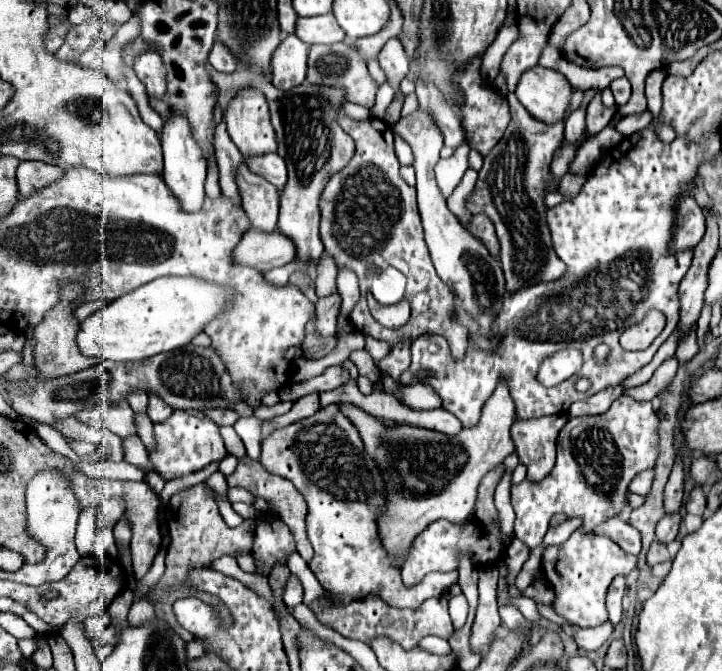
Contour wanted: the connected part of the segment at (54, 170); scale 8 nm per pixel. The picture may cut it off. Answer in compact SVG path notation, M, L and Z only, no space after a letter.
M21 162L17 166L17 186L23 198L29 198L43 190L45 186L57 182L63 176L59 166L51 166L45 162Z

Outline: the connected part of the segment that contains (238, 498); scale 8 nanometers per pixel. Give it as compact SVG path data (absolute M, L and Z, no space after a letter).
M229 488L229 500L231 502L245 502L245 504L253 504L255 496L243 488Z

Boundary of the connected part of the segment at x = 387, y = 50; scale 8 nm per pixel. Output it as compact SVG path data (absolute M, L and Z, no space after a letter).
M397 38L387 40L387 44L379 52L379 66L383 68L387 82L395 90L395 98L401 98L399 82L407 76L409 72L409 58L403 50L403 44Z

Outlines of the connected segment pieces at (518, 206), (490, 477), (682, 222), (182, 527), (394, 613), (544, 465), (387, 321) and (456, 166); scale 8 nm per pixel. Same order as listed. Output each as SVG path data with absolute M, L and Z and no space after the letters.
M517 98L509 100L509 106L511 106L511 122L509 122L503 138L495 146L495 150L491 150L485 156L485 164L479 170L475 190L467 196L465 204L467 204L467 210L471 214L485 212L493 220L493 224L497 228L497 238L501 242L499 262L501 262L501 268L505 274L507 294L515 294L517 290L523 290L527 286L557 280L565 272L563 262L559 260L559 256L553 250L551 232L549 232L547 216L545 216L545 186L551 180L549 164L553 158L553 152L559 148L559 144L563 140L563 122L557 122L555 126L547 126L547 124L535 120L531 114L519 114L519 100Z
M499 464L497 468L493 468L491 472L485 474L485 478L481 480L481 484L477 488L475 510L467 516L465 522L455 524L455 522L449 522L449 520L437 520L423 534L419 534L403 570L401 570L405 586L415 586L417 582L423 580L425 574L435 572L435 570L439 570L439 572L455 570L459 566L459 554L469 554L471 562L477 570L495 566L499 560L503 560L509 544L501 534L499 514L497 514L497 508L493 504L493 492L495 492L495 486L499 484L503 472L505 472L503 464Z
M683 196L677 212L677 226L669 248L673 252L693 248L705 234L705 214L693 196Z
M203 484L181 490L169 500L167 526L169 526L169 536L171 536L171 544L169 544L167 560L165 560L167 568L161 580L157 582L157 586L153 588L155 592L161 592L163 588L173 586L177 582L185 582L189 568L205 568L213 560L225 554L235 554L239 550L247 552L251 548L255 531L255 521L252 519L245 520L235 528L227 526L219 514L219 506L215 502L213 492Z
M367 594L365 600L355 600L347 606L331 604L331 608L325 608L319 600L313 600L311 610L319 618L319 622L323 622L325 626L337 630L345 638L353 638L353 640L361 640L361 642L369 642L373 636L391 636L403 648L413 648L425 636L439 636L439 638L447 640L453 632L445 596L429 598L417 610L399 610L399 608L387 606L387 602L383 602L377 594Z
M555 414L513 424L511 436L521 464L527 466L527 480L539 482L555 466L555 440L565 422L565 414Z
M368 294L367 303L375 320L387 328L401 328L409 322L409 302L405 298L397 304L385 306L376 302L375 298Z
M463 142L459 146L459 150L453 152L451 158L447 160L439 160L435 166L435 176L437 176L437 186L443 194L443 198L449 198L451 192L457 188L457 184L461 182L465 170L469 168L467 164L467 156L469 156L469 142Z

